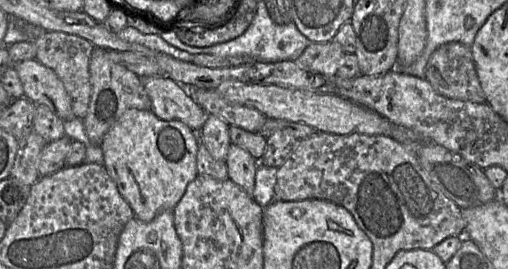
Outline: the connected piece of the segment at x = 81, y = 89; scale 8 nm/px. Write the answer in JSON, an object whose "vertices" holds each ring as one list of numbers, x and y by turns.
{"vertices":[[54,31,43,32,33,42,36,47,35,60,56,73,71,99,75,117,83,120,87,115,91,100,92,85,89,65,91,55,96,47,80,36]]}

